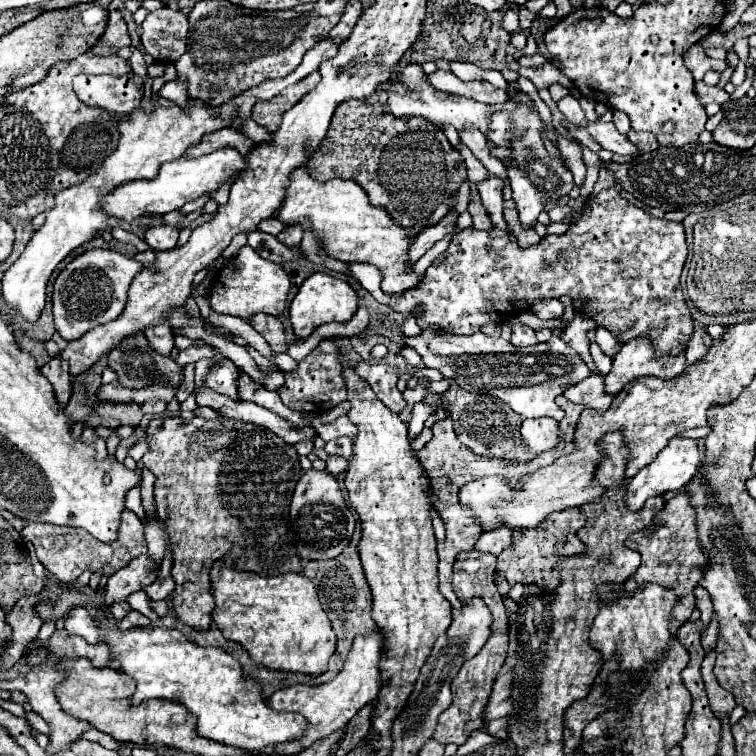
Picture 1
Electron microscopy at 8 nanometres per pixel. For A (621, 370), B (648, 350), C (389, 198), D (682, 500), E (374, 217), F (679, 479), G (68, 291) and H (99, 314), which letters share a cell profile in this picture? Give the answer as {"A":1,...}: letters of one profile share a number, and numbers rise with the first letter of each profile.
{"A":1,"B":1,"C":2,"D":3,"E":4,"F":5,"G":6,"H":6}

